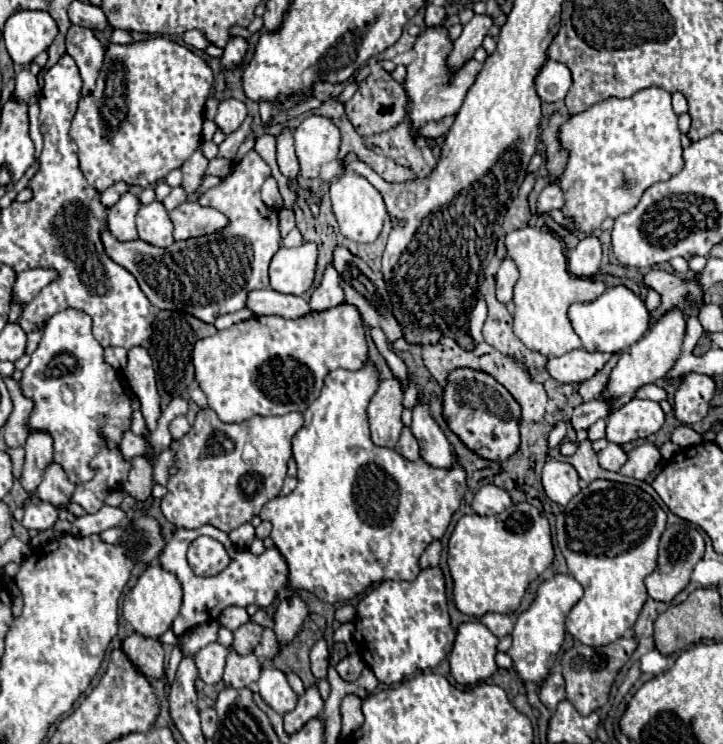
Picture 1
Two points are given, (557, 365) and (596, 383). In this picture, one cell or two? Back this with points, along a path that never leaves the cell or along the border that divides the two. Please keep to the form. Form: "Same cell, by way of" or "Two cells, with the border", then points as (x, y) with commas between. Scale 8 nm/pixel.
Two cells, with the border (580, 383), (595, 376), (596, 372), (599, 372), (604, 367), (604, 364), (608, 363), (611, 355)

